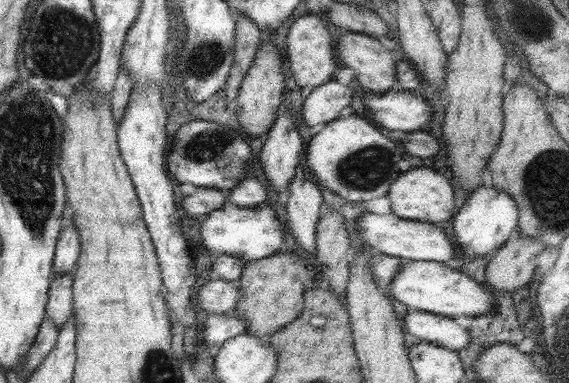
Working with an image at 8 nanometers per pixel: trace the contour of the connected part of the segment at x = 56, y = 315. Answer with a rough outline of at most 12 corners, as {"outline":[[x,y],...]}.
{"outline":[[71,273],[51,276],[45,318],[72,315]]}

